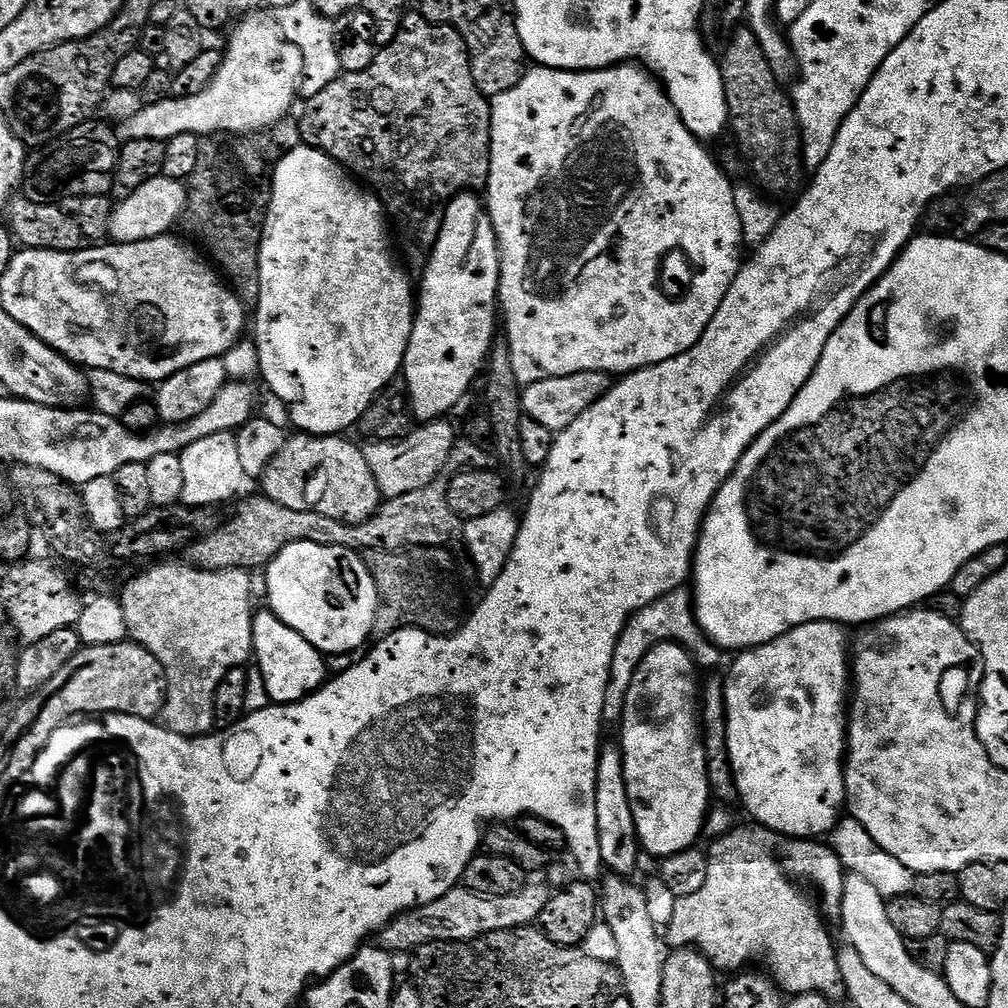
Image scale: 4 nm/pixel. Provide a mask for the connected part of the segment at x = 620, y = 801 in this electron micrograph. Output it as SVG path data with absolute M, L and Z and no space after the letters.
M601 747L596 771L596 809L598 810L598 846L602 846L602 862L609 873L631 877L636 863L642 857L634 814L630 810L630 798L624 777L624 753L619 747Z

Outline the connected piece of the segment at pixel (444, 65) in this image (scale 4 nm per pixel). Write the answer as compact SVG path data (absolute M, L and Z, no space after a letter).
M409 11L400 33L377 51L366 70L344 72L326 90L307 97L305 104L304 113L298 116L299 139L332 157L379 195L385 213L396 216L394 228L400 231L400 244L408 255L407 271L423 274L440 237L448 203L465 190L487 189L492 161L492 106L474 82L460 31L450 24L430 22L419 11Z

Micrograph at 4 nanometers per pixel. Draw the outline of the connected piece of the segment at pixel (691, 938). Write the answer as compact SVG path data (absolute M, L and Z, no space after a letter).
M763 826L751 827L733 827L725 836L715 837L711 841L712 848L707 849L706 886L694 894L686 894L677 899L674 918L670 918L666 929L667 947L672 950L694 948L721 973L736 974L749 966L763 966L767 975L780 987L781 993L789 997L817 992L829 1002L843 1001L846 993L844 979L838 970L838 944L832 941L819 910L788 881L776 857L777 833L769 832Z

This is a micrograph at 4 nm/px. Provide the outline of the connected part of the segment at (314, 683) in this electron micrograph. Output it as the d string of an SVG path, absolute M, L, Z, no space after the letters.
M271 610L257 611L252 618L252 650L255 667L265 679L266 692L271 703L293 704L312 695L323 686L329 675L324 665L325 653L319 652L298 630L286 626Z

